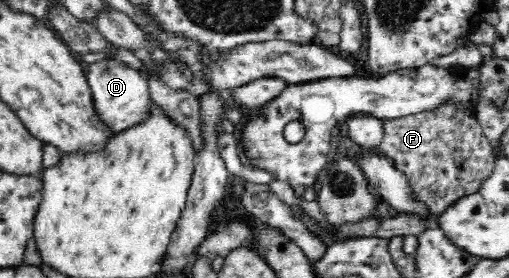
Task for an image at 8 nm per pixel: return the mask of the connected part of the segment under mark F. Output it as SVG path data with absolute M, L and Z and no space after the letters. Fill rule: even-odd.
M445 99L438 107L399 118L380 119L383 136L378 152L387 156L396 169L409 177L421 201L437 216L452 202L479 192L493 174L492 144L482 131L476 109Z

